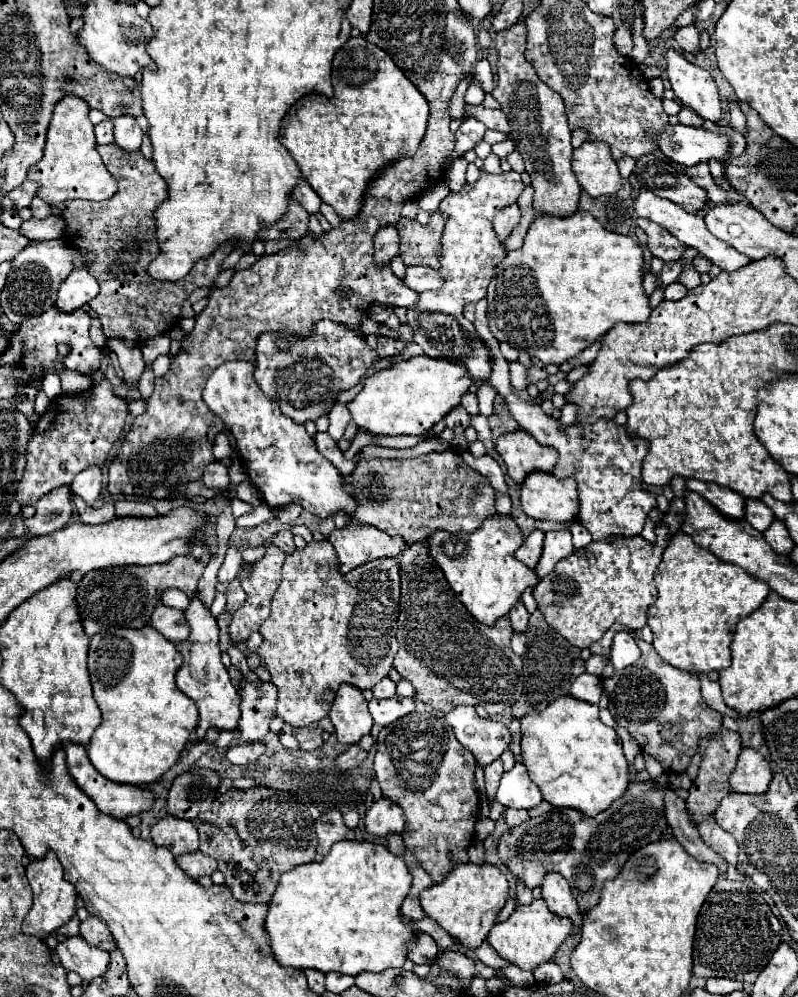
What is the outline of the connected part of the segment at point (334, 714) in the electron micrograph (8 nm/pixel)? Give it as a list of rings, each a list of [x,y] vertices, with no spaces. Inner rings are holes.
[[[340,685],[330,709],[330,721],[338,741],[344,745],[354,745],[368,735],[372,729],[372,717],[362,691],[354,689],[354,685]]]

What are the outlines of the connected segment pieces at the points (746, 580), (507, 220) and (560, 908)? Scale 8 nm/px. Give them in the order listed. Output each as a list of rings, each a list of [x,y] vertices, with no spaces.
[[[686,533],[670,537],[654,579],[658,599],[648,609],[648,627],[654,633],[652,645],[664,661],[688,673],[726,669],[732,661],[730,643],[736,623],[758,609],[770,593],[764,581],[754,581],[738,565],[726,565],[698,547]]]
[[[518,203],[508,205],[506,209],[498,211],[498,215],[494,217],[494,231],[496,231],[496,235],[498,235],[500,241],[504,241],[510,235],[510,231],[514,229],[514,225],[518,225],[520,215],[522,215],[522,209],[518,207]]]
[[[546,873],[542,883],[542,897],[552,913],[570,917],[574,921],[574,927],[582,925],[582,913],[572,897],[572,889],[560,873]]]

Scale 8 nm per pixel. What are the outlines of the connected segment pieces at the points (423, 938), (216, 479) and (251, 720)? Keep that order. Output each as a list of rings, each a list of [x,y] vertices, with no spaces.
[[[420,933],[418,941],[408,947],[408,959],[416,965],[432,965],[438,955],[438,945],[434,939],[430,939],[426,933]]]
[[[212,461],[206,469],[204,469],[204,483],[210,489],[218,489],[218,491],[228,491],[230,485],[230,475],[228,475],[228,467],[220,461]]]
[[[244,681],[242,695],[242,717],[238,731],[244,741],[264,741],[268,735],[268,725],[276,717],[276,687],[272,683],[262,683],[262,689],[256,689],[252,683]]]

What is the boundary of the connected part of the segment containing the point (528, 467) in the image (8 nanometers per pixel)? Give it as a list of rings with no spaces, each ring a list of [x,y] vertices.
[[[520,429],[502,433],[496,439],[496,451],[504,459],[508,475],[516,483],[522,483],[524,477],[532,471],[552,471],[554,463],[558,461],[556,449],[550,449],[548,445],[538,445],[534,437]]]

